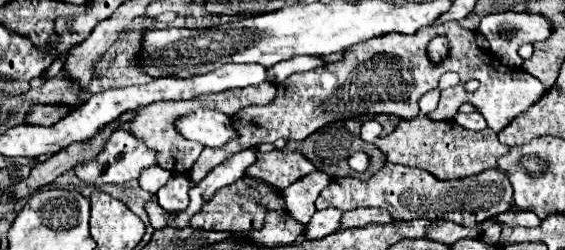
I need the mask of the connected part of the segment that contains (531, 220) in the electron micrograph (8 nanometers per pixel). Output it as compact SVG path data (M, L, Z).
M524 211L524 213L518 213L518 215L514 215L514 213L502 213L500 217L496 217L500 223L508 223L508 225L522 225L522 227L538 227L540 223L542 223L542 219L536 215L536 213L532 213L532 211Z

